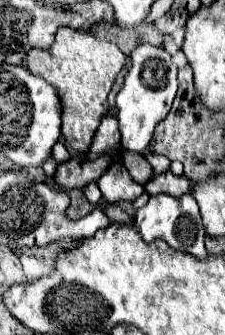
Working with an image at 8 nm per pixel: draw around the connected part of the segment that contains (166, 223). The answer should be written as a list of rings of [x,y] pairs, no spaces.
[[[157,194],[151,196],[147,200],[147,204],[143,208],[137,210],[135,214],[135,226],[141,232],[141,236],[145,238],[145,242],[153,242],[157,238],[165,238],[165,242],[181,252],[189,252],[197,258],[205,258],[207,250],[205,250],[205,228],[197,210],[197,202],[193,202],[193,198],[189,198],[189,194],[183,196],[171,196],[171,194]]]

